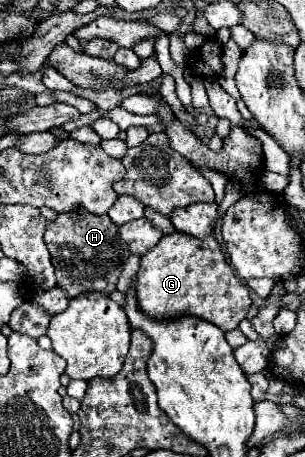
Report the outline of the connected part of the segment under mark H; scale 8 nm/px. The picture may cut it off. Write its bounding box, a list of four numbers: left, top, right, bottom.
[44,208,130,298]

